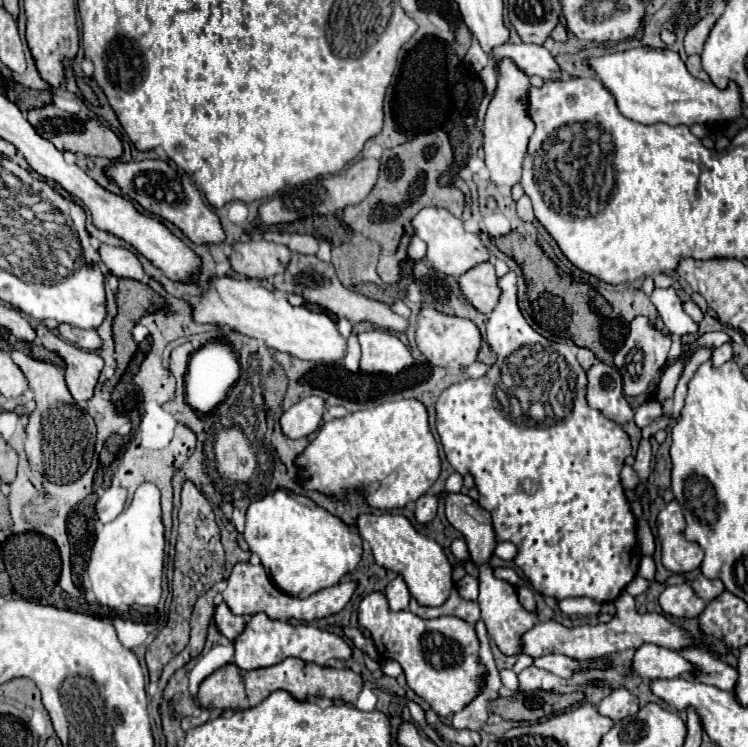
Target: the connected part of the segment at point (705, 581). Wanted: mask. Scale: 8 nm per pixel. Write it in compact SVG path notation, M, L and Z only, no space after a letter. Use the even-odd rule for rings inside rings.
M698 574L698 576L694 578L692 588L694 588L696 594L698 594L702 600L706 600L706 602L714 600L716 596L720 596L720 594L724 592L724 584L722 584L722 580L710 580L710 578L702 576L702 574Z

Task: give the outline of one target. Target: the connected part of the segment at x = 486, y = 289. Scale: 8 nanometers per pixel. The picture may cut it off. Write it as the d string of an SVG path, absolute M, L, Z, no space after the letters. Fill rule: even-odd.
M482 262L458 278L464 298L482 314L490 314L498 302L500 288L492 262Z

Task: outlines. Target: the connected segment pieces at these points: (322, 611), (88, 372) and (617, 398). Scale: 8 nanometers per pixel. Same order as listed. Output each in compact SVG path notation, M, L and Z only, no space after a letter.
M240 562L240 564L234 566L232 574L228 576L226 590L222 592L222 596L224 596L224 602L228 604L228 608L234 614L254 616L258 612L264 612L268 618L274 618L274 620L290 620L290 618L296 618L296 620L312 622L312 620L326 618L326 616L332 616L332 614L340 612L348 604L348 600L352 598L356 586L358 586L358 582L346 580L346 582L340 582L336 586L324 588L324 590L320 590L316 594L310 594L308 598L296 598L296 596L284 594L280 588L276 588L272 584L272 580L268 578L266 570L262 568L262 564L256 564L254 566L250 562Z
M38 324L36 326L38 340L42 342L44 348L60 354L66 362L66 384L68 390L72 392L74 400L78 404L88 402L94 396L94 388L98 384L100 370L104 366L104 360L98 354L80 350L62 338L58 338L54 332L50 332L46 326Z
M596 362L588 370L586 400L590 408L600 410L606 418L610 418L616 424L626 424L634 416L622 392L620 372L602 362Z

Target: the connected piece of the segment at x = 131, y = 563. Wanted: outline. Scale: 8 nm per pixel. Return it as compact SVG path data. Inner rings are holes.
M142 484L134 494L132 504L116 520L96 528L86 576L98 602L119 612L132 604L156 606L162 596L164 544L160 492L154 484Z

